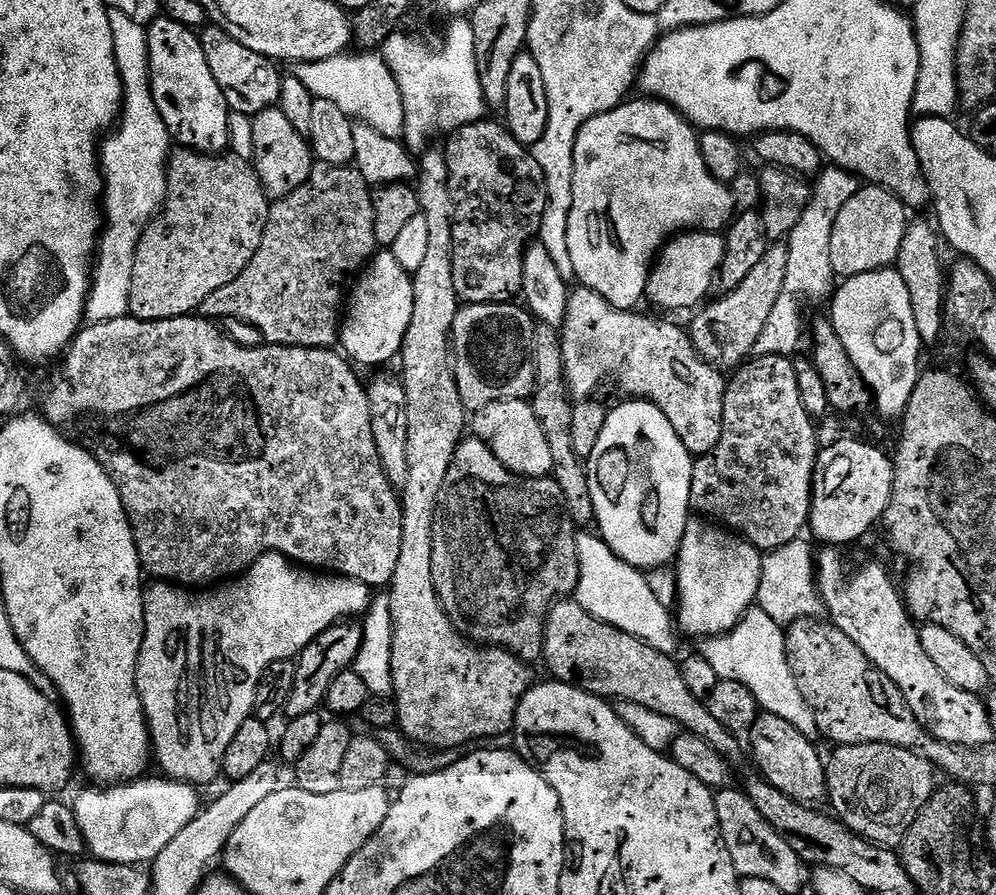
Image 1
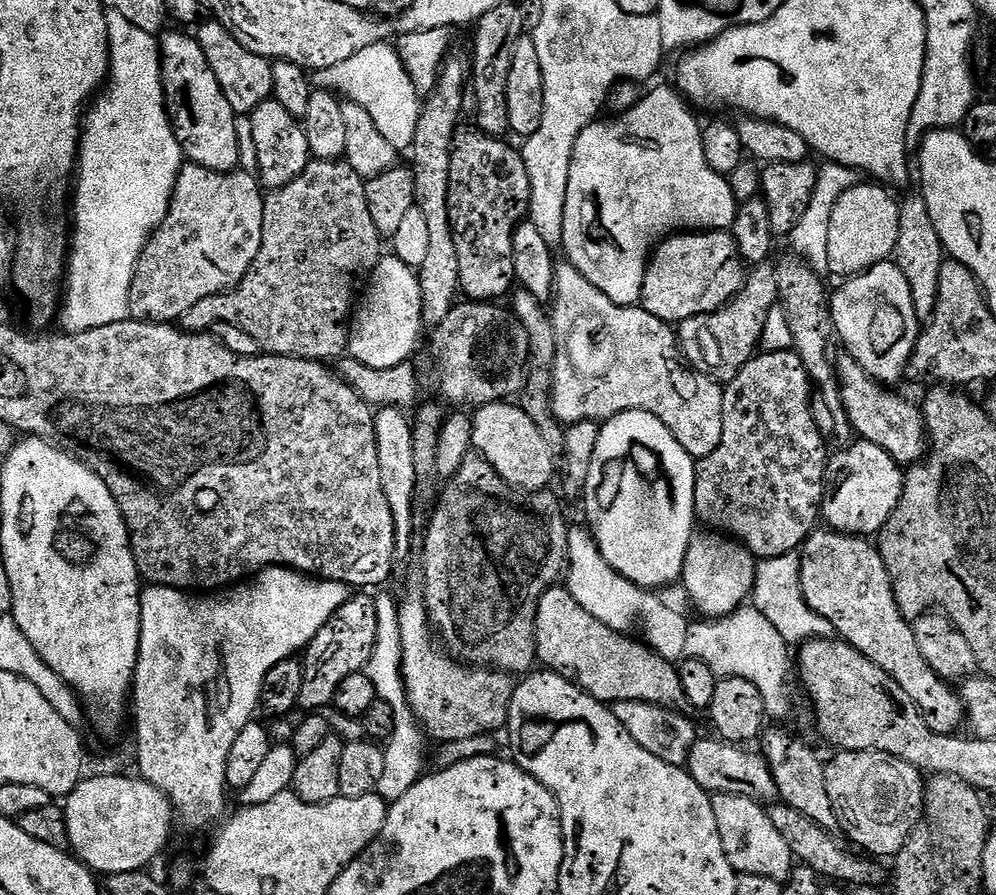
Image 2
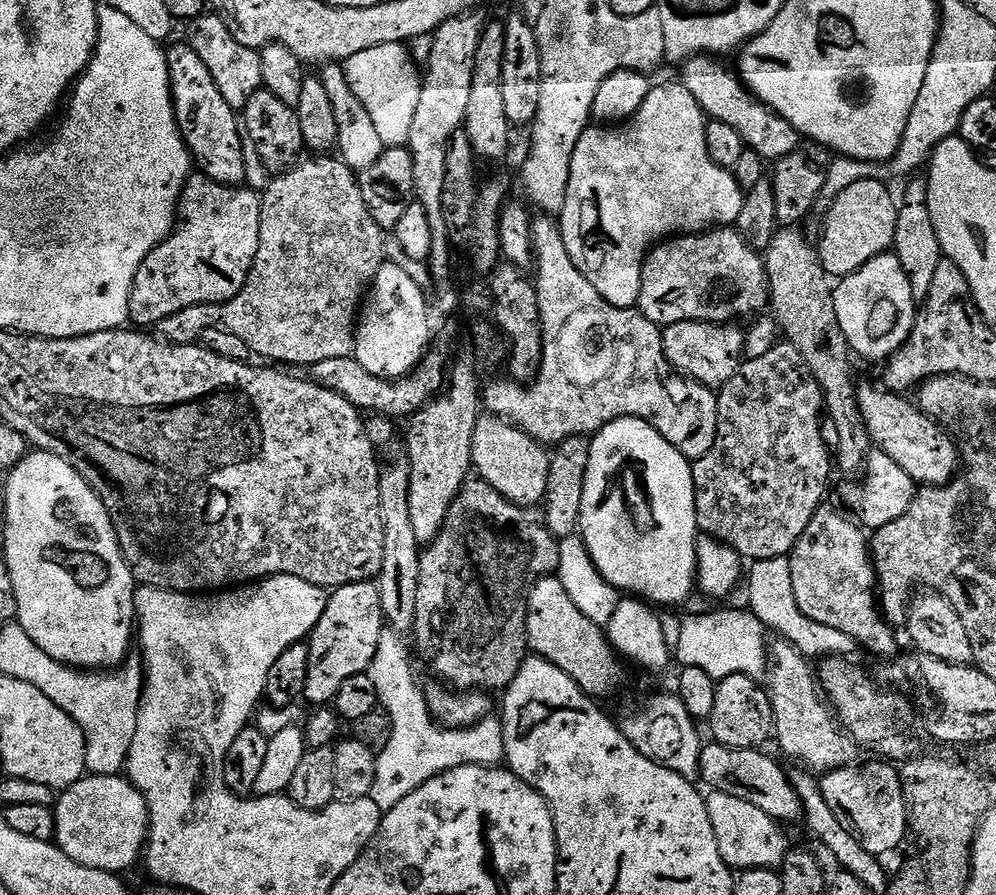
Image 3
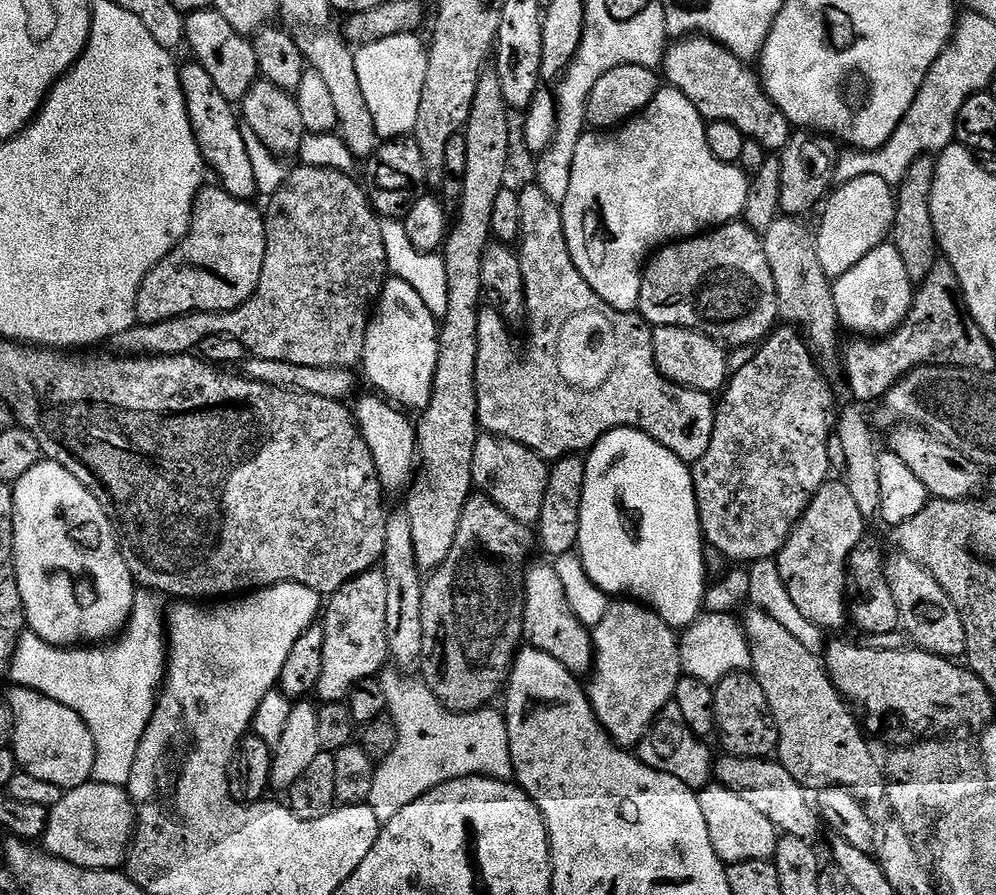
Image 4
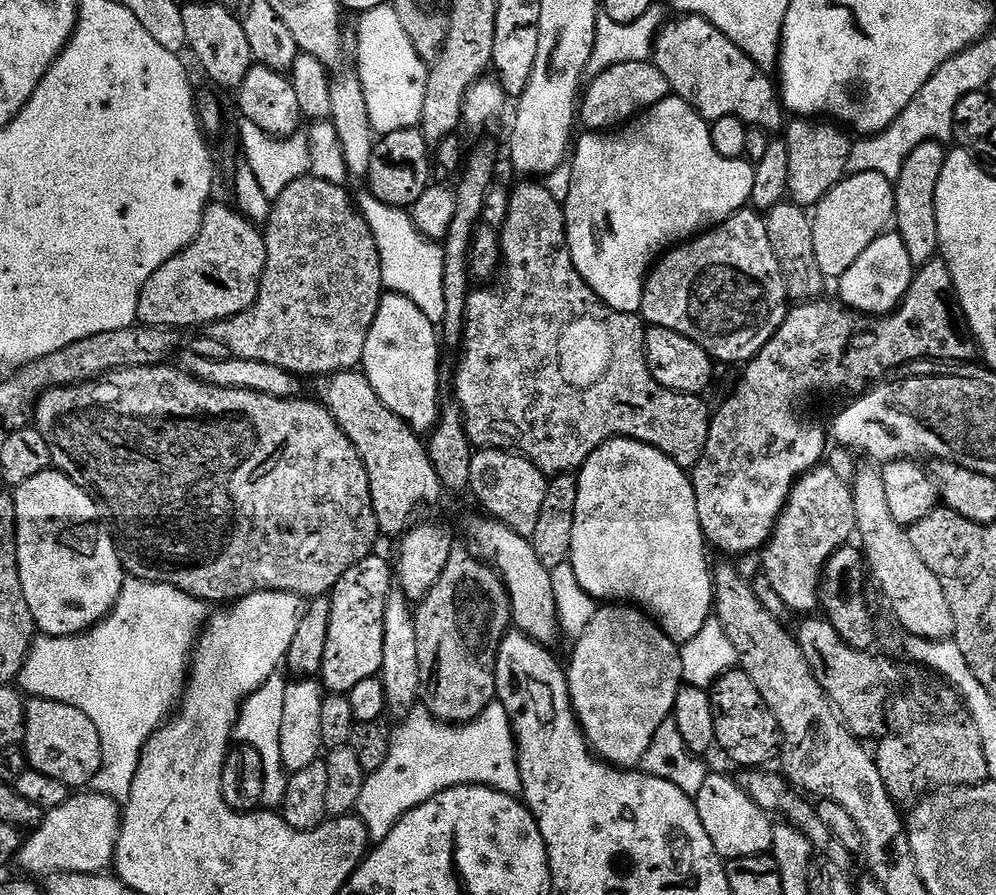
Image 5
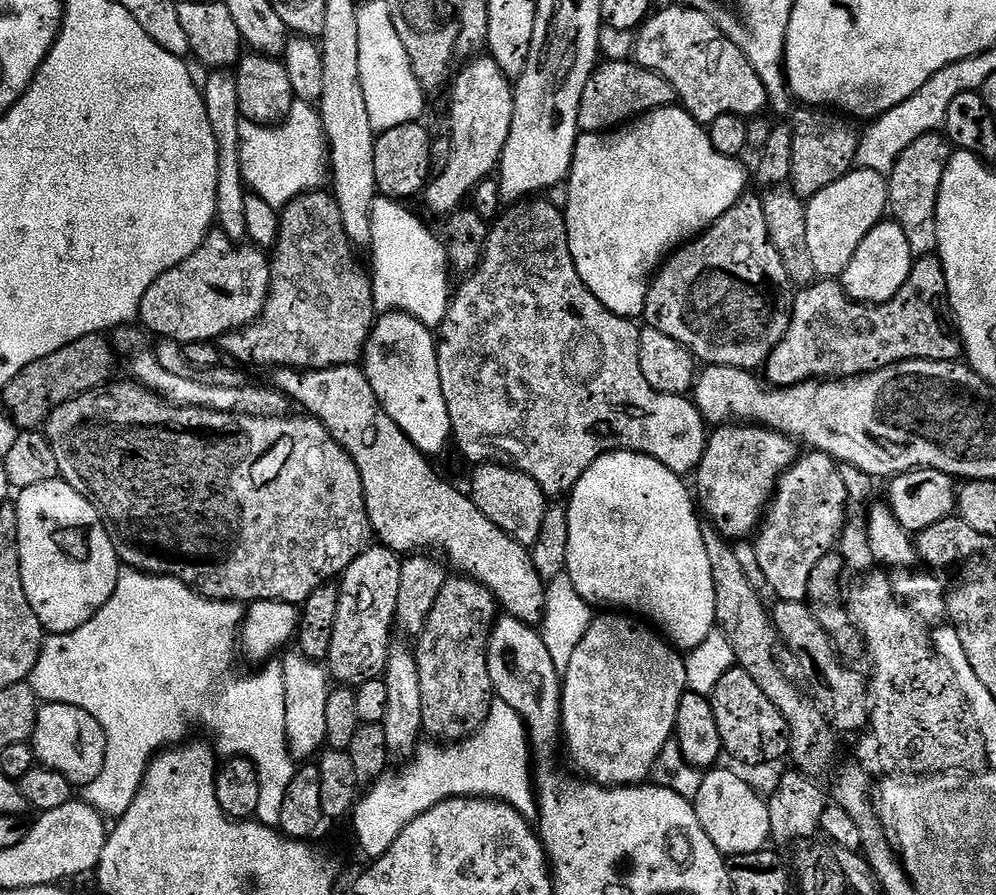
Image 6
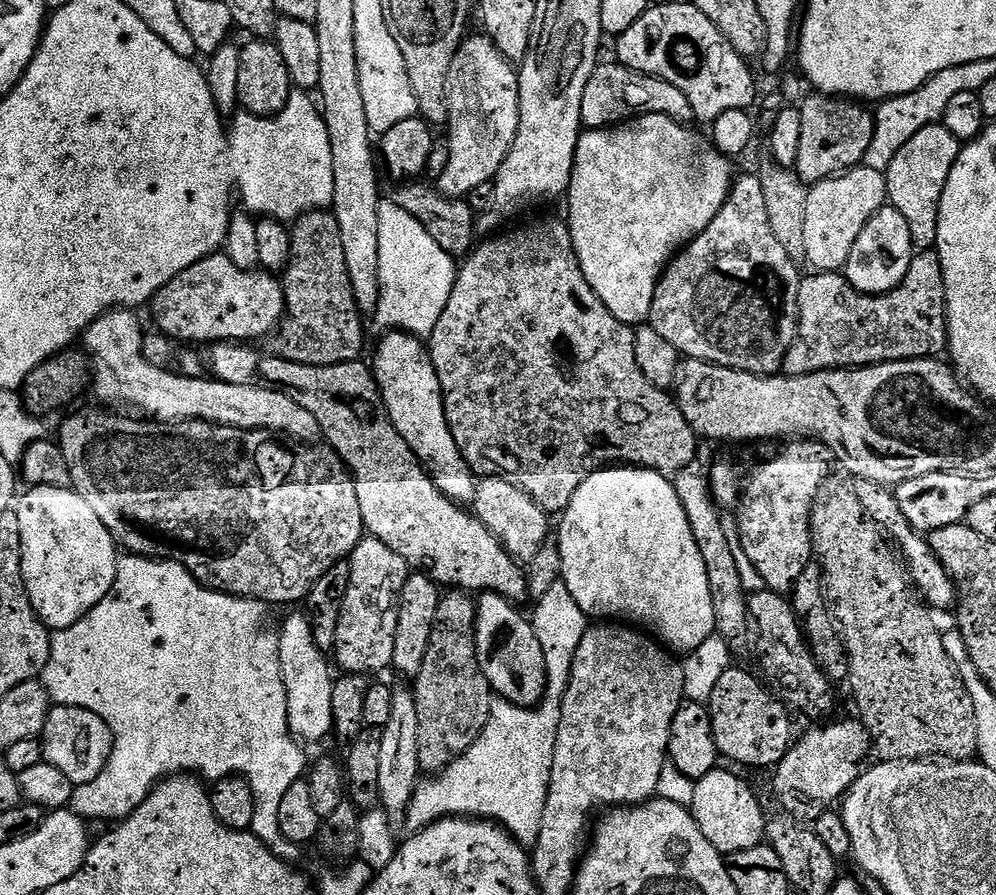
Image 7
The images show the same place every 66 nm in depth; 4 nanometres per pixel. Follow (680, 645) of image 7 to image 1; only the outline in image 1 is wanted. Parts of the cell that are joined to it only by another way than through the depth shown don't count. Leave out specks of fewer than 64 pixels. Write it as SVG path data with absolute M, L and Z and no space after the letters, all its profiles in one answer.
M628 398L609 411L606 426L594 446L594 454L587 457L590 498L594 502L594 524L598 534L630 566L653 570L671 565L675 561L684 531L690 519L690 486L692 485L692 453L682 446L682 438L674 434L670 418L649 400Z

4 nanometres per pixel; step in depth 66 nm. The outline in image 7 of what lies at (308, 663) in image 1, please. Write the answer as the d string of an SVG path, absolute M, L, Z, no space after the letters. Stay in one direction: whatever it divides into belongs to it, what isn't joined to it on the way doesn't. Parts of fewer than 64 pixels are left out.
M371 538L360 541L360 545L352 551L350 557L350 586L346 590L346 598L342 602L342 614L338 618L338 638L334 660L340 663L339 671L353 676L368 676L372 672L380 672L392 668L394 658L394 634L398 630L398 606L400 591L408 581L410 569L408 564L386 542L378 542Z

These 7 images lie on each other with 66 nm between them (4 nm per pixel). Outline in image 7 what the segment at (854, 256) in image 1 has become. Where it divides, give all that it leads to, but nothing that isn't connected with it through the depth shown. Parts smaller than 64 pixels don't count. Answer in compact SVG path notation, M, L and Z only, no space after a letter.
M863 166L852 168L840 176L831 176L820 184L809 187L806 198L806 261L813 264L816 272L840 272L844 263L850 258L850 250L854 250L854 242L858 242L858 234L874 218L879 208L885 207L888 198L888 178L885 173L870 170Z

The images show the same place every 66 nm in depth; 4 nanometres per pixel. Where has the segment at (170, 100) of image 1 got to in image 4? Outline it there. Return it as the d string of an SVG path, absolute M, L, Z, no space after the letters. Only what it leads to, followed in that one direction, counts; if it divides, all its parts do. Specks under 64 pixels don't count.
M195 62L181 67L178 72L182 94L185 95L186 110L190 126L196 135L197 144L203 156L203 163L220 175L219 187L239 200L255 201L258 196L258 181L254 178L254 165L250 163L250 153L246 151L245 139L242 138L242 120L234 109L233 101L222 98L210 79L210 74L202 70Z

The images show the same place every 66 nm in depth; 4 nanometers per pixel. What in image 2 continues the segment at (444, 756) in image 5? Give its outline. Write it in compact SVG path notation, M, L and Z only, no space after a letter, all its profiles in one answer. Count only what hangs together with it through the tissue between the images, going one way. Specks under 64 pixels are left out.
M381 591L375 597L376 609L378 610L378 638L374 642L374 654L370 654L370 662L367 666L368 677L370 682L374 682L374 690L379 699L385 700L394 710L394 730L391 737L386 741L384 748L384 761L386 766L382 770L382 778L378 782L376 792L389 802L402 798L402 794L406 794L406 790L410 790L410 786L414 786L419 782L421 776L425 775L424 768L424 740L426 741L426 733L421 728L416 716L412 712L412 708L408 705L408 695L404 689L404 675L400 673L402 670L402 630L398 626L398 618L400 617L400 604L391 596L390 593Z

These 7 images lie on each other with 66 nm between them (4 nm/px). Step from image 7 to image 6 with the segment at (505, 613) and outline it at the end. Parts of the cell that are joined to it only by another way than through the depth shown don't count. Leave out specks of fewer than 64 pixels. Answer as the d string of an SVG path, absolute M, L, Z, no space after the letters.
M501 615L493 623L492 636L488 640L488 673L493 693L524 719L524 726L528 729L528 743L535 759L536 756L540 760L554 759L556 747L559 749L562 744L562 676L557 672L554 658L550 658L550 650L546 650L539 631L518 618Z

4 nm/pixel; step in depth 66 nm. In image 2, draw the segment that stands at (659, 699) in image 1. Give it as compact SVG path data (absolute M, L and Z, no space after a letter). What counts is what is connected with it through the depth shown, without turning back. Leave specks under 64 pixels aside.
M557 586L546 590L538 601L536 615L536 659L549 672L556 672L564 680L577 684L584 692L590 693L595 700L602 700L611 706L620 700L650 702L654 706L684 710L689 707L686 694L682 694L680 669L673 661L662 658L647 643L639 639L631 640L631 635L616 632L606 622L598 622L576 599L569 594L567 587Z

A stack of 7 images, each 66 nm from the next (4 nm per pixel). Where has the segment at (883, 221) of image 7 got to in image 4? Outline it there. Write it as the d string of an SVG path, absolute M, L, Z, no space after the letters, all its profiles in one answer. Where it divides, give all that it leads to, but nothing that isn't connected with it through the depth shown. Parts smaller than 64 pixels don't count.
M885 242L878 245L858 266L846 270L846 274L835 277L832 293L834 306L841 325L852 334L864 338L883 338L892 335L908 316L914 295L914 285L906 274L902 254L895 244Z

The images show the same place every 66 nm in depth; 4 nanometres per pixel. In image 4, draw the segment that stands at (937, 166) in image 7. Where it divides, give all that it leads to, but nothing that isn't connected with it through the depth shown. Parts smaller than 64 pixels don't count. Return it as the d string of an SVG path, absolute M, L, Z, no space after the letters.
M931 155L918 158L918 162L914 162L910 170L906 170L906 178L898 185L896 192L896 217L890 240L895 244L898 254L902 254L906 274L916 286L928 277L930 270L934 270L938 259L934 218L930 218L930 198L935 173L936 162Z

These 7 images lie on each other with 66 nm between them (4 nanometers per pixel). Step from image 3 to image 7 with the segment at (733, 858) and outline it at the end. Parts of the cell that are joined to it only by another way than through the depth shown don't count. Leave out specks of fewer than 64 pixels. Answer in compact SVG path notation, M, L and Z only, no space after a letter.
M718 766L710 774L696 781L694 802L690 809L698 822L698 830L706 834L706 842L722 854L750 850L766 836L766 811L760 805L756 792L740 776Z

